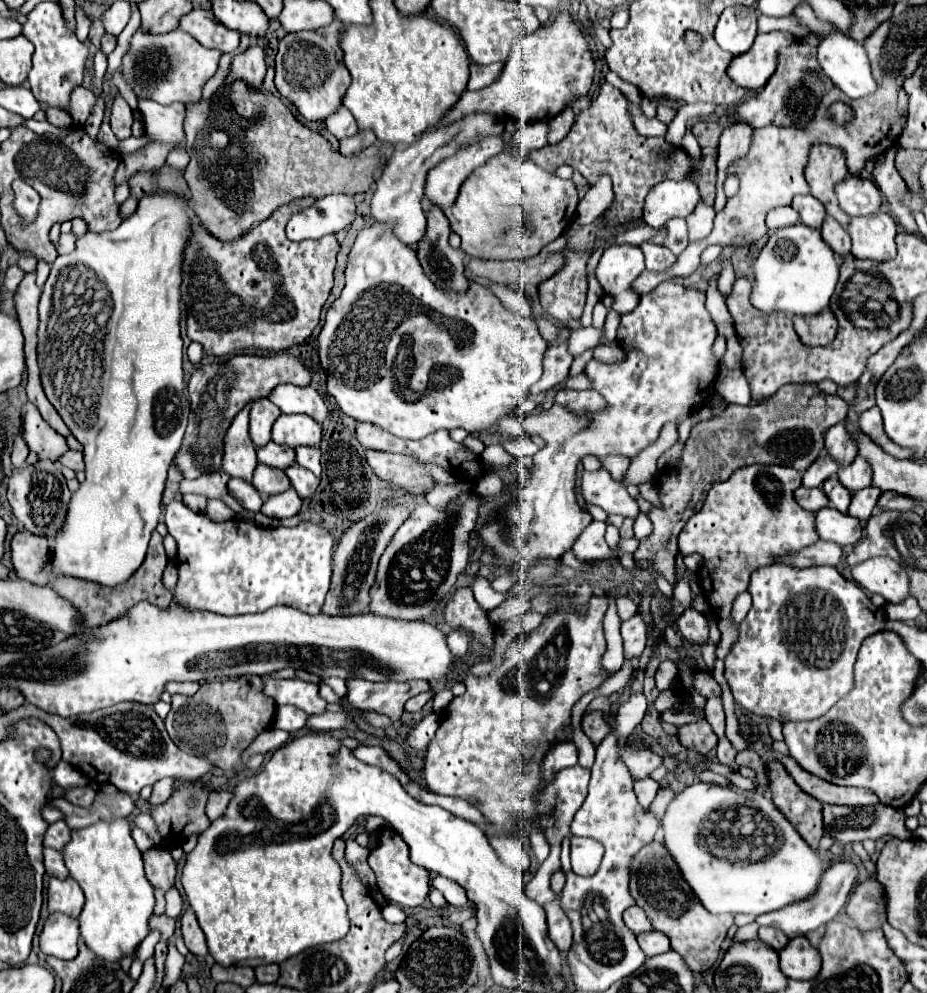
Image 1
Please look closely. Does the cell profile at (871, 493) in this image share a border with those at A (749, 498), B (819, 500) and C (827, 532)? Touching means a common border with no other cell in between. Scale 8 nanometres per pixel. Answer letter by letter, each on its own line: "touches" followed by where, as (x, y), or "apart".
A: apart
B: apart
C: touches (855, 517)

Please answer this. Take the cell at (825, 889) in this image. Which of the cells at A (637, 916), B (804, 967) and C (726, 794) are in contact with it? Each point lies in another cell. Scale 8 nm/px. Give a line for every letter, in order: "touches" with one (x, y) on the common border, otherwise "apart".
A: apart
B: touches (797, 936)
C: touches (796, 901)

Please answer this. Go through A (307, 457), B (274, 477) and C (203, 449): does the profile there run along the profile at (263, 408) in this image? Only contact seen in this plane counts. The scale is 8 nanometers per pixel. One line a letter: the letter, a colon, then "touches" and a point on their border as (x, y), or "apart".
A: apart
B: apart
C: touches (258, 398)

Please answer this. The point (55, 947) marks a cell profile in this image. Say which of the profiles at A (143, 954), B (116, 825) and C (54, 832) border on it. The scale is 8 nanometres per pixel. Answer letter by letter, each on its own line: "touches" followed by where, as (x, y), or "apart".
A: apart
B: touches (78, 929)
C: apart

